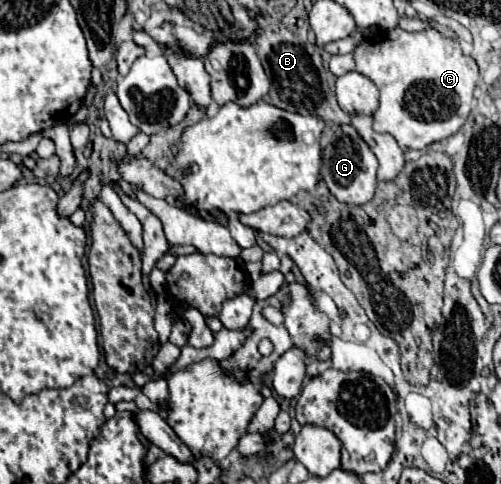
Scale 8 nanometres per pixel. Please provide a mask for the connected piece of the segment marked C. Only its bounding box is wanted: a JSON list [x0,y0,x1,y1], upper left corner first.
[354,28,480,150]

